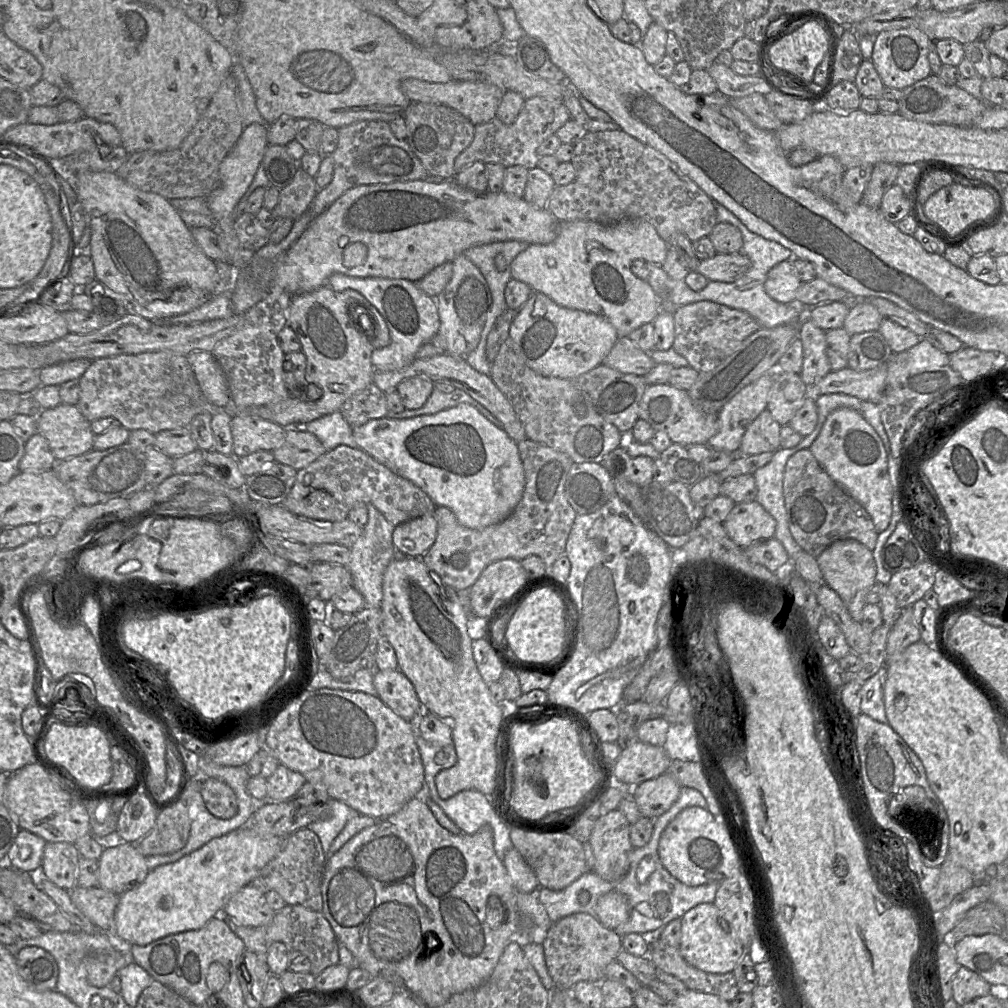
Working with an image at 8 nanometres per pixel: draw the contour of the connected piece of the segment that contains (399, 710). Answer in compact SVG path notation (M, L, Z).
M378 670L373 678L377 696L393 712L411 721L421 703L410 680L399 670Z

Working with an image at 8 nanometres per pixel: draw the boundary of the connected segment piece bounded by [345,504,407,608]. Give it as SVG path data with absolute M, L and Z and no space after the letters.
M366 504L368 509L368 522L363 528L362 534L352 545L351 558L347 567L351 573L353 587L361 593L365 601L365 608L380 607L382 601L382 581L384 572L392 559L402 560L406 558L399 552L392 541L392 533L395 528L381 512L372 504Z

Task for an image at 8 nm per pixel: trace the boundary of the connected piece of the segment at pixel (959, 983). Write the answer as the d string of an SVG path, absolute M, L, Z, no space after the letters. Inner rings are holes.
M961 966L957 971L952 987L953 999L958 1006L965 1005L992 992L990 983L964 966Z

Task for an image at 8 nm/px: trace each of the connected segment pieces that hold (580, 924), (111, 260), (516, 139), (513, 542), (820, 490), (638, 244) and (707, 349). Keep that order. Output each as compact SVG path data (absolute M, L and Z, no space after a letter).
M580 912L552 923L543 940L542 946L547 970L555 984L555 989L571 990L579 981L600 984L605 979L606 967L617 959L617 955L622 950L622 937L614 930L603 926L594 915Z
M78 172L74 176L74 186L81 206L87 216L87 224L91 229L90 245L86 252L88 252L92 258L95 277L113 291L125 296L129 302L131 312L149 320L164 320L175 315L195 310L216 295L216 287L219 283L220 276L218 274L215 261L209 258L197 244L192 235L191 228L185 224L180 217L179 211L171 204L170 200L157 193L143 191L130 185L115 172Z
M542 97L525 99L524 106L514 123L507 125L494 118L487 123L475 125L473 141L455 160L455 173L459 173L476 161L485 164L498 163L505 168L520 165L530 170L538 167L540 157L537 148L570 119L571 115L563 101L547 100Z
M528 438L517 443L517 447L524 468L525 488L520 502L505 520L484 529L471 529L461 525L449 508L435 508L437 537L421 559L443 584L456 591L471 588L482 571L495 561L507 558L521 561L536 555L547 567L552 567L565 554L577 515L566 497L565 488L574 461L568 455Z
M809 449L793 454L785 465L783 495L789 530L796 543L817 558L830 544L855 539L873 551L878 533L867 511L821 467Z
M624 219L614 224L601 224L593 221L559 221L558 233L555 240L549 244L530 244L524 251L519 253L511 263L511 274L513 279L528 284L534 292L541 292L553 300L556 304L575 310L600 315L606 318L616 329L619 337L627 337L638 327L653 323L659 313L659 298L646 280L639 279L631 271L631 264L636 259L644 260L654 264L662 265L666 259L669 244L657 233L655 227L643 219Z
M699 301L677 307L673 312L674 341L672 348L700 372L709 372L752 333L759 330L760 324L747 312L733 309L711 301Z

